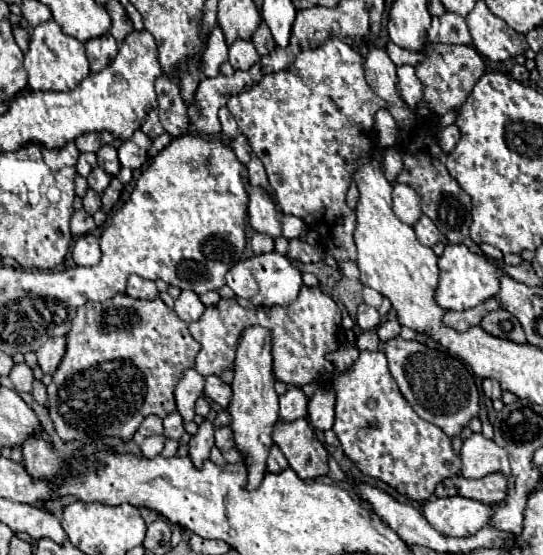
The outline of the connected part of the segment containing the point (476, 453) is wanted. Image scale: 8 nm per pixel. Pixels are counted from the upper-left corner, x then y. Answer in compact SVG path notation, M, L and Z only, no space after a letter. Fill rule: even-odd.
M473 434L463 442L461 448L461 476L483 478L493 472L501 472L509 476L511 466L505 448L497 446L493 440L485 438L483 434Z

